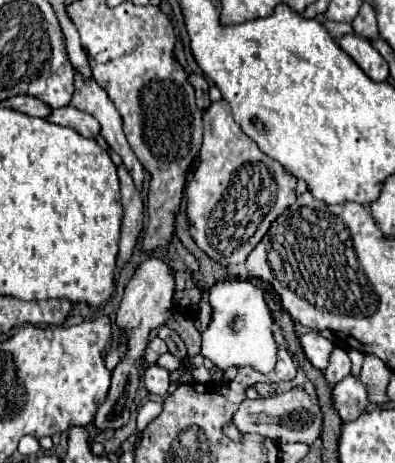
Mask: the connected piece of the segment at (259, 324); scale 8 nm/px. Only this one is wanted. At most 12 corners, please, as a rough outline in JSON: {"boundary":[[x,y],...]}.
{"boundary":[[250,281],[212,285],[202,355],[220,369],[276,365],[272,317]]}

